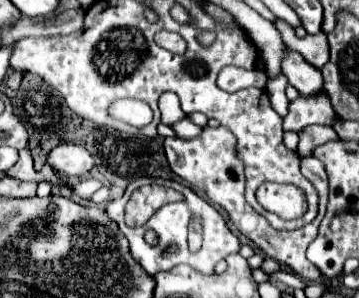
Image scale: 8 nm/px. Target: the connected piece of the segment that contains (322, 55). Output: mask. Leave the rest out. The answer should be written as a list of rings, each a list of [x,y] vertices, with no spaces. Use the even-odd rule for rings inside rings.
[[[279,19],[275,23],[275,27],[281,33],[281,37],[287,43],[287,47],[289,49],[295,49],[297,53],[301,53],[307,59],[307,63],[311,63],[313,67],[321,69],[329,61],[329,45],[327,45],[327,35],[325,33],[307,35],[303,39],[299,39],[293,33],[293,27],[289,27],[285,21]]]

